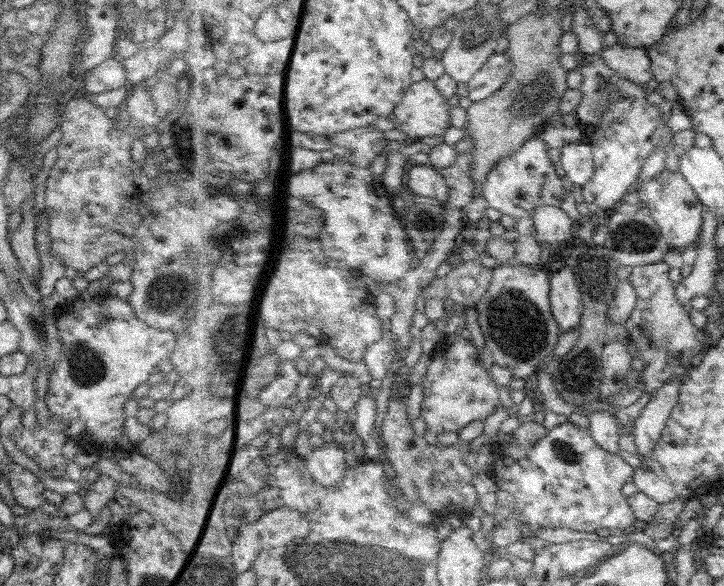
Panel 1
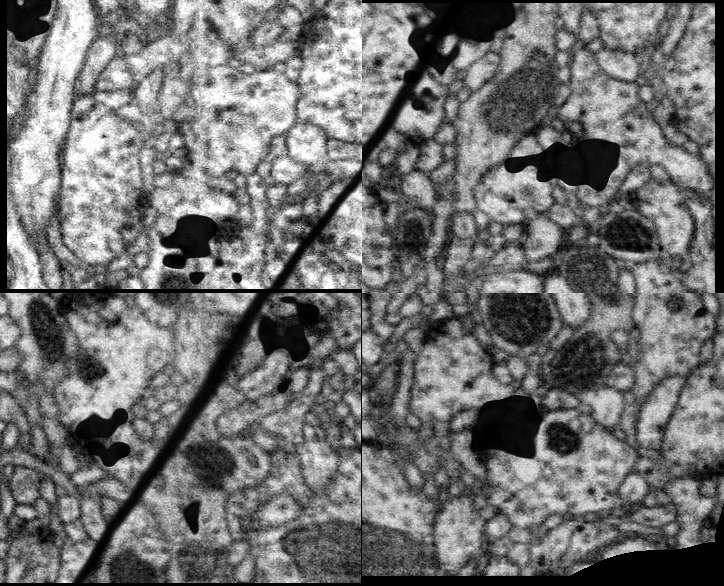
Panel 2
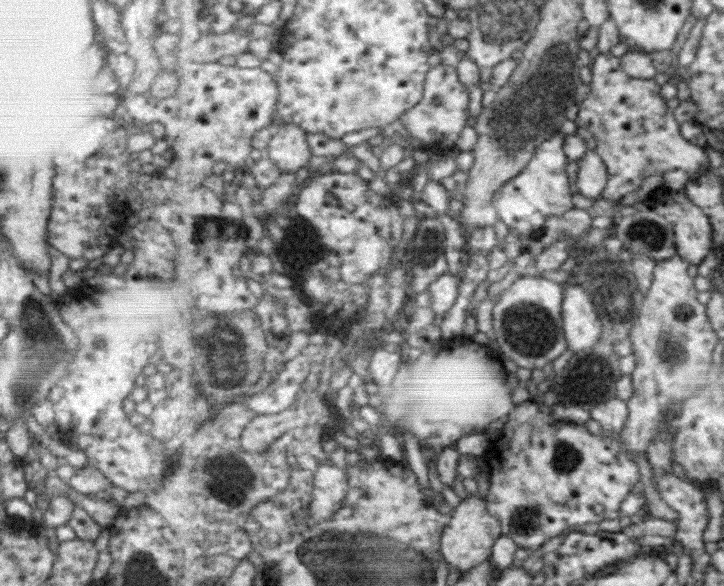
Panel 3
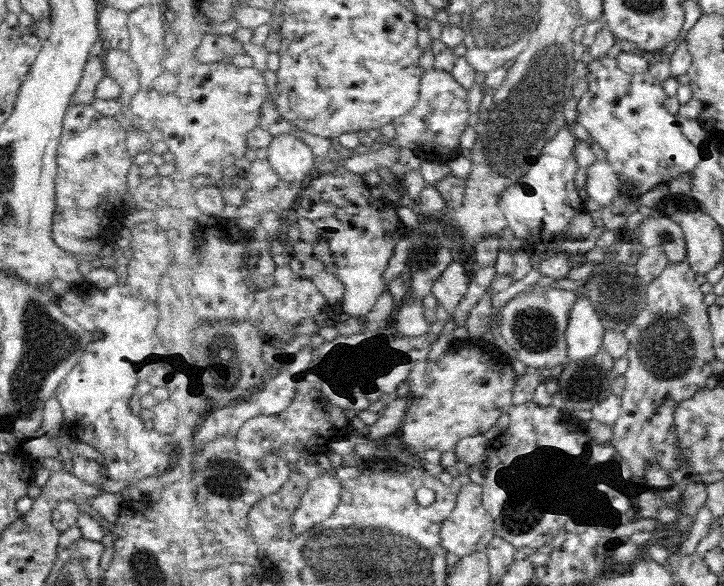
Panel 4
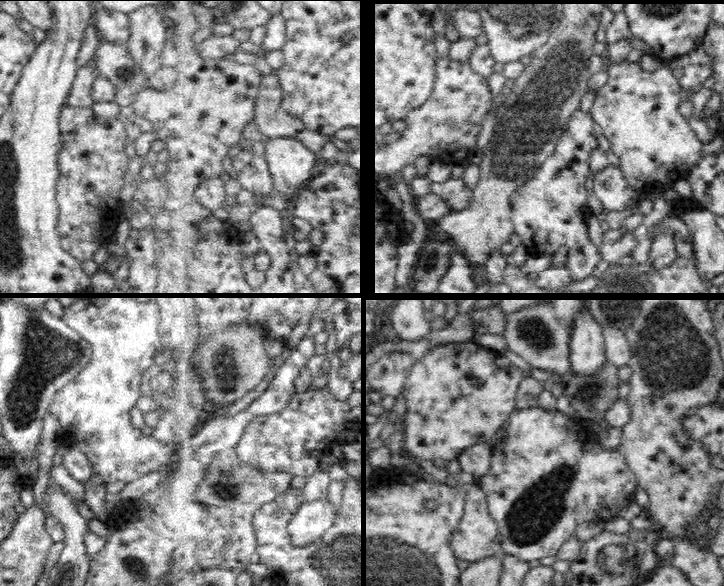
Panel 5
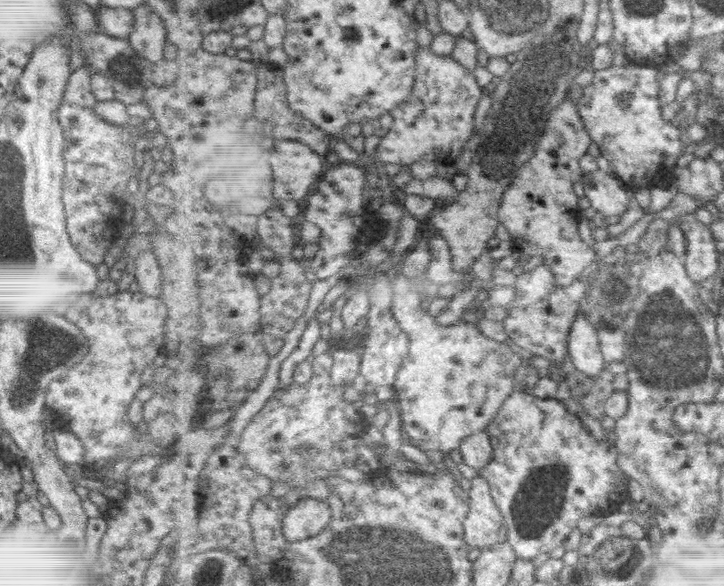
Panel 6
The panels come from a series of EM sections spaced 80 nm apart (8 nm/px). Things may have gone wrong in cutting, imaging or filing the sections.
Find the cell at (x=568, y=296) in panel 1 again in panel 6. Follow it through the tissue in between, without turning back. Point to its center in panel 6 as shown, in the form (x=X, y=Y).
(x=586, y=356)

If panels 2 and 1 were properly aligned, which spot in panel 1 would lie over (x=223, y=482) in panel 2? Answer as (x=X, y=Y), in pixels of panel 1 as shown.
(x=227, y=495)

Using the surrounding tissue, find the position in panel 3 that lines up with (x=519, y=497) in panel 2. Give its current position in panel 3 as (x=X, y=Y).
(x=525, y=511)

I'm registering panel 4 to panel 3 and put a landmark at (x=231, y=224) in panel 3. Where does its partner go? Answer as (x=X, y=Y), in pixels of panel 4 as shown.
(x=232, y=226)

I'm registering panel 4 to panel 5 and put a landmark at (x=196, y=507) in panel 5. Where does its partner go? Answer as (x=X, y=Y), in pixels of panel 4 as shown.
(x=197, y=501)

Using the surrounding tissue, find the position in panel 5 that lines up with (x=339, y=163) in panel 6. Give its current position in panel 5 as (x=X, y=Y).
(x=334, y=161)

